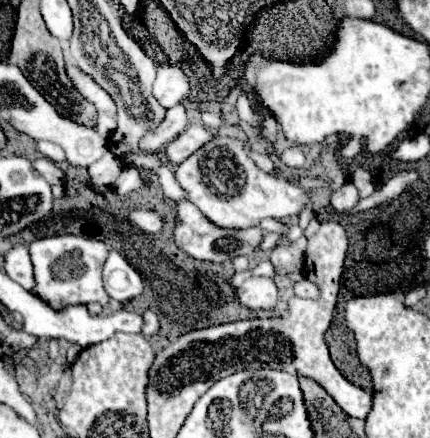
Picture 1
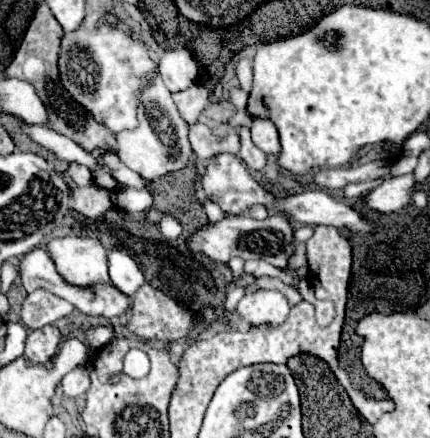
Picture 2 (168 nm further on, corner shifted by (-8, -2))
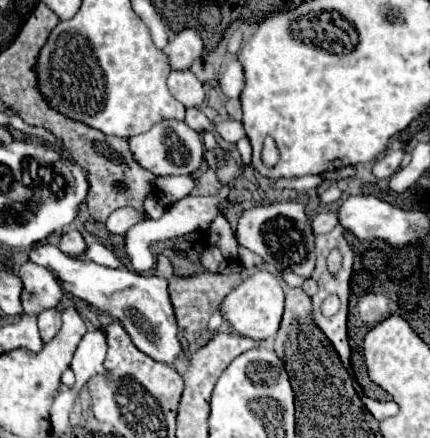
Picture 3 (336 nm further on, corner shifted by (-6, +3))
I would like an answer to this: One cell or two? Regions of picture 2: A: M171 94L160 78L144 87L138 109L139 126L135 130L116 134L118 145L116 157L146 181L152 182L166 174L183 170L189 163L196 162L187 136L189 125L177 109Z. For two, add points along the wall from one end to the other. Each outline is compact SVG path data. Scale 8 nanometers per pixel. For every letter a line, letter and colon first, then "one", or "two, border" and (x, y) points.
A: one

